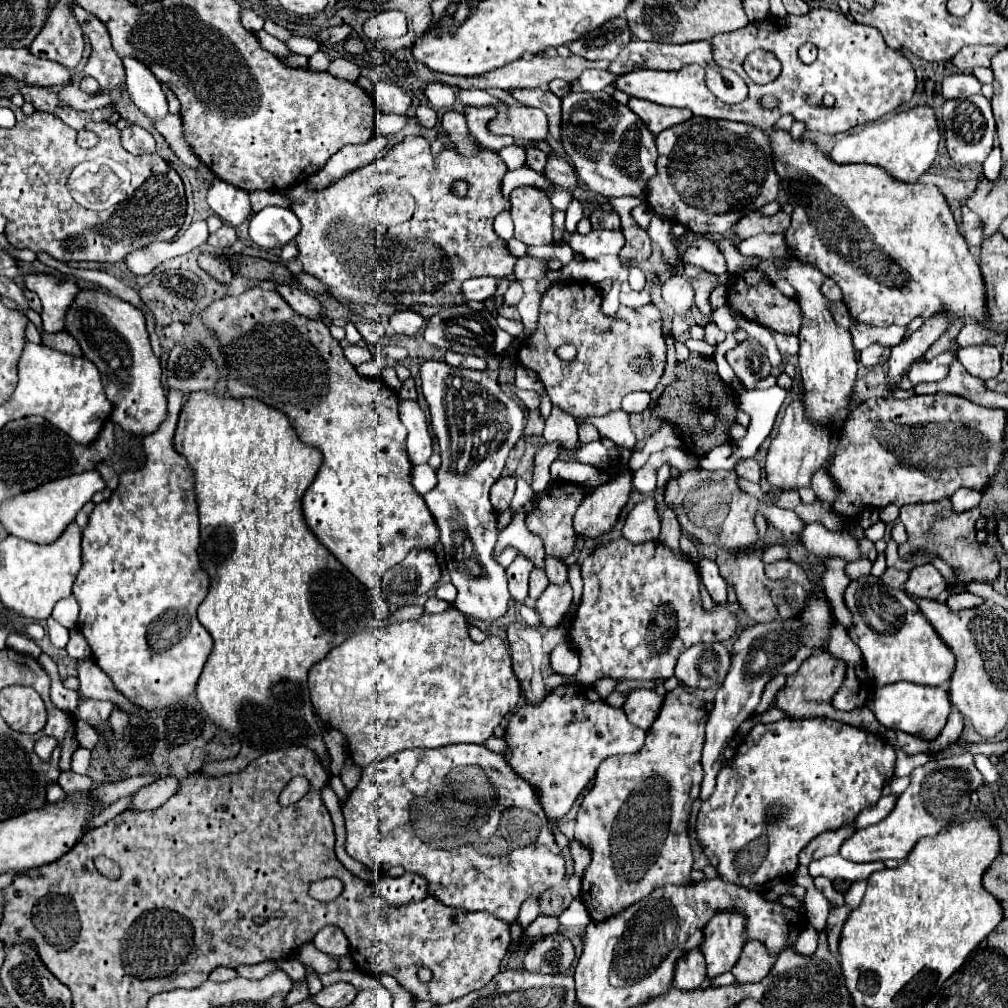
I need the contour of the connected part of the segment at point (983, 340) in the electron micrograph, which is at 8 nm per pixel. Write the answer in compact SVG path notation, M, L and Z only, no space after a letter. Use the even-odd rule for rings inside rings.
M966 323L958 337L956 343L958 347L970 347L970 345L998 345L1006 341L1006 333L1000 331L990 331L978 323Z

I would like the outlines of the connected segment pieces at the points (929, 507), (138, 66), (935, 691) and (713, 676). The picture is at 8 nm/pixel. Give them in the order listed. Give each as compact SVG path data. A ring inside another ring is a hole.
M942 499L938 503L904 505L900 509L900 521L906 527L908 541L898 547L898 553L900 553L900 557L910 557L914 549L922 549L922 551L930 551L930 553L938 555L956 573L956 583L950 585L952 593L966 591L966 585L970 581L994 583L1000 575L1000 563L996 559L992 545L984 545L984 543L976 541L976 519L978 517L980 517L978 507L968 509L964 513L954 513L950 499ZM940 513L944 513L944 515L940 517Z
M124 57L126 69L126 91L134 105L150 119L156 121L168 113L166 95L162 91L162 83L154 77L154 73L138 59Z
M890 683L884 687L876 687L866 705L888 729L900 729L910 735L922 735L926 739L934 739L940 735L950 713L950 701L942 687L922 687L914 683Z
M714 643L714 645L692 645L690 649L686 649L686 653L682 653L682 657L678 659L676 665L676 677L682 681L684 687L698 687L702 675L710 675L710 687L714 687L716 683L722 685L726 673L730 669L730 651L726 649L724 643Z

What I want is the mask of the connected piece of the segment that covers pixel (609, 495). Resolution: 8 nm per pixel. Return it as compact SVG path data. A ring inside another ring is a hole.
M624 469L606 485L590 491L574 515L576 533L584 539L598 539L612 531L630 497L630 487L632 475L628 469Z

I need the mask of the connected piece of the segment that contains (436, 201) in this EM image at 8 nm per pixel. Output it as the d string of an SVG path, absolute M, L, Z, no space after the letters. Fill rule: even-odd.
M404 137L396 143L386 155L374 159L372 163L340 177L332 185L324 189L310 189L308 181L286 189L282 195L290 201L290 209L302 223L300 233L294 237L298 247L298 259L304 267L304 273L310 273L324 281L336 299L350 299L354 303L404 303L404 305L442 305L442 303L460 303L458 289L462 281L474 277L491 275L496 278L506 278L514 273L516 257L508 251L504 239L494 233L494 217L502 211L510 209L510 201L502 195L502 179L506 175L506 163L494 151L484 149L478 157L458 157L452 149L444 149L436 159L430 153L430 143L424 137ZM456 179L464 179L470 183L470 191L466 199L452 197L450 185ZM396 193L406 193L404 197L412 197L410 215L404 213L404 197ZM380 195L390 195L388 205ZM410 245L434 245L438 253L442 253L442 265L446 265L446 285L442 289L430 289L430 293L410 293L402 297L392 297L392 283L386 281L386 273L394 273L394 257L382 257L382 253L398 253L398 249L410 249Z

